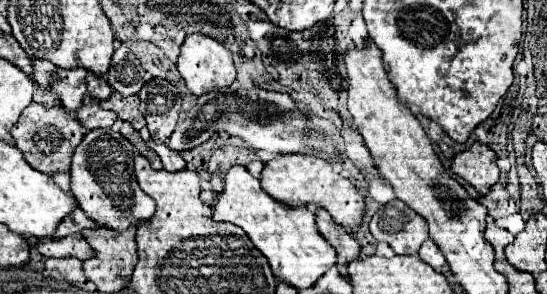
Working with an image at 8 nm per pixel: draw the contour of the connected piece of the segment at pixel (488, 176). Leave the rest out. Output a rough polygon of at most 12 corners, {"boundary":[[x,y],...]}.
{"boundary":[[474,142],[450,170],[480,194],[498,182],[496,154]]}

